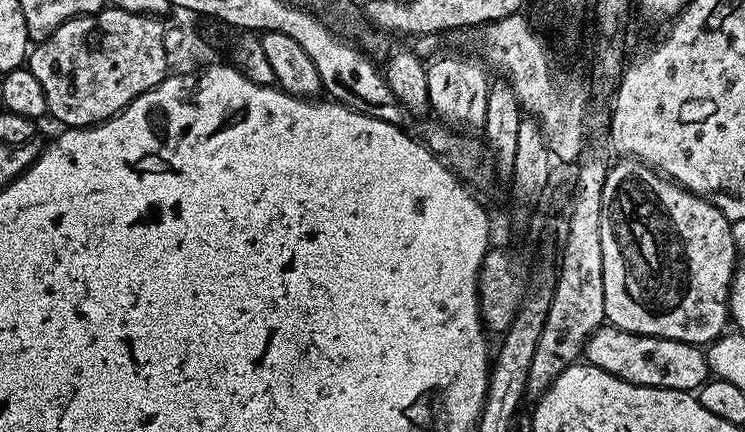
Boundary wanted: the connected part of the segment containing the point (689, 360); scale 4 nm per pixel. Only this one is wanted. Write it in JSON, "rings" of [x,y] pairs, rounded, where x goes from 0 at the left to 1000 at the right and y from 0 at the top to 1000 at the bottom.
{"rings":[[[807,755],[791,780],[781,824],[788,840],[803,847],[803,856],[813,856],[813,866],[856,894],[933,910],[953,880],[950,826],[941,799],[863,778],[820,755]]]}

